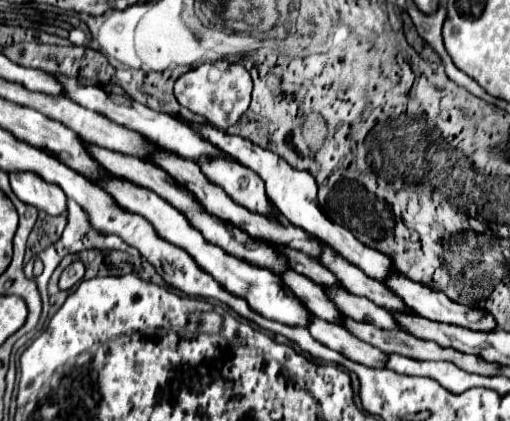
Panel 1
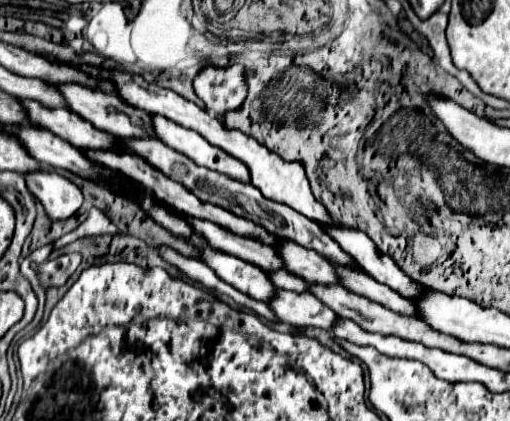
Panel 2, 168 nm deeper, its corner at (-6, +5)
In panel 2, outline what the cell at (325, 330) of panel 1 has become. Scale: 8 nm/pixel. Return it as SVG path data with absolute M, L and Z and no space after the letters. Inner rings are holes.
M276 290L276 300L272 300L268 306L276 312L280 322L286 322L298 328L314 326L314 328L324 328L332 332L338 320L338 314L334 310L324 306L314 294L308 294L308 292L296 294L288 290Z

